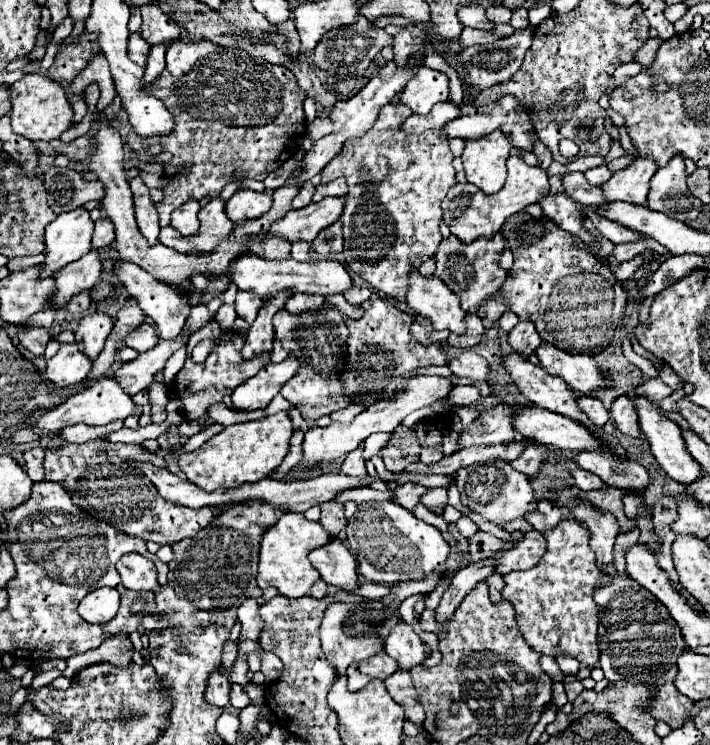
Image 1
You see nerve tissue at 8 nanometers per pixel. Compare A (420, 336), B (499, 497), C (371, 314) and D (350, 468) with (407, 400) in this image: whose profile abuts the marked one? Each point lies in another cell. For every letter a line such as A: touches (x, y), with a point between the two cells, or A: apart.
A: apart
B: apart
C: touches (389, 397)
D: touches (355, 448)

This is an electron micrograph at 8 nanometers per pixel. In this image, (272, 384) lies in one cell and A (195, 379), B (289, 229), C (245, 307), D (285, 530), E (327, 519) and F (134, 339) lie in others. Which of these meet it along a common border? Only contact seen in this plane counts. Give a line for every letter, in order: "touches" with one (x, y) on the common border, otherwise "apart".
A: touches (249, 377)
B: apart
C: apart
D: apart
E: apart
F: apart

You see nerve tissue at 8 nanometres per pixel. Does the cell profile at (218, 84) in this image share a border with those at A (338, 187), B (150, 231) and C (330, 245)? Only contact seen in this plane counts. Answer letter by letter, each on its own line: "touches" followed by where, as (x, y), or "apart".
A: apart
B: touches (157, 215)
C: apart

